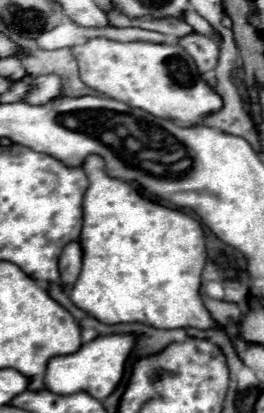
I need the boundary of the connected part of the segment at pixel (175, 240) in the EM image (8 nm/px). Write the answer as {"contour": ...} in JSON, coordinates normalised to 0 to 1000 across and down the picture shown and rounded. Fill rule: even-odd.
{"contour":[[[341,373],[318,387],[318,416],[341,431],[341,450],[318,470],[311,494],[311,562],[303,596],[318,610],[311,659],[280,688],[280,736],[379,775],[386,785],[455,785],[455,780],[538,780],[583,794],[803,794],[811,775],[795,770],[780,741],[758,722],[765,654],[780,644],[780,586],[773,557],[742,528],[682,508],[629,504],[591,494],[455,431],[417,431],[394,383]]]}

